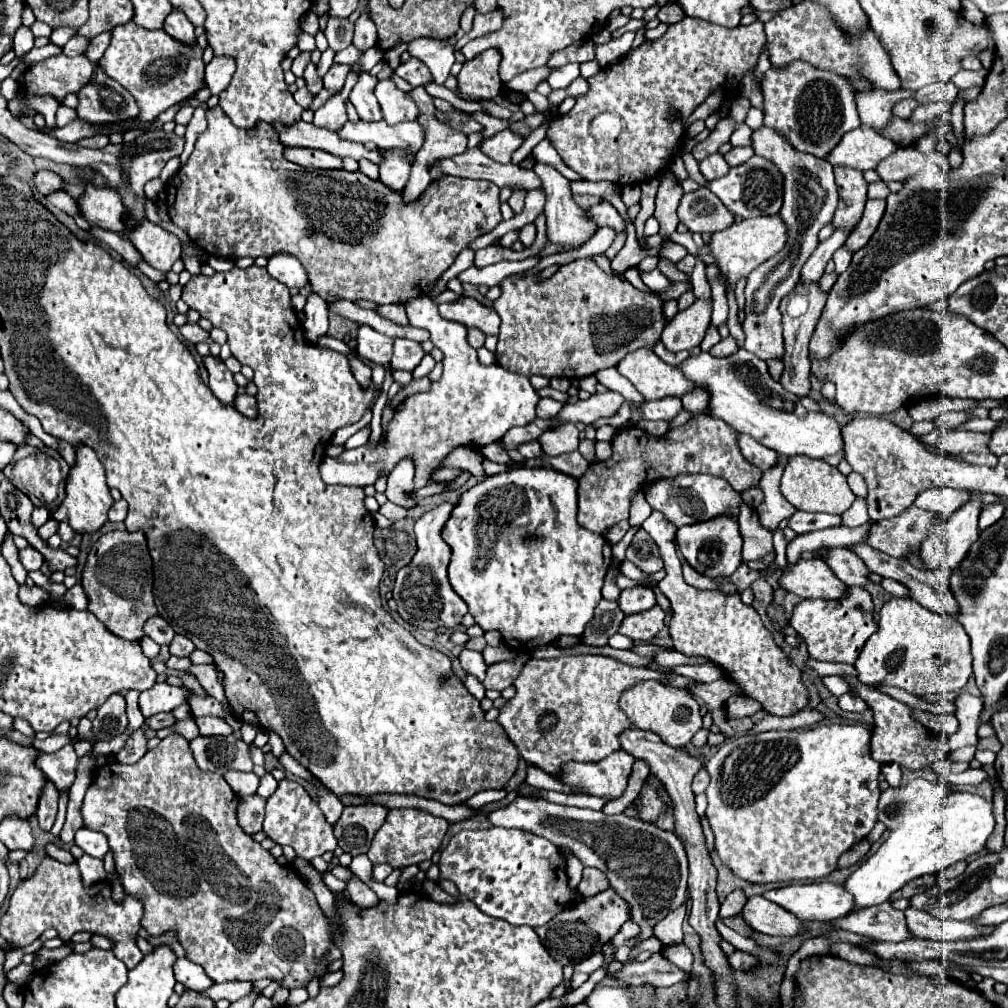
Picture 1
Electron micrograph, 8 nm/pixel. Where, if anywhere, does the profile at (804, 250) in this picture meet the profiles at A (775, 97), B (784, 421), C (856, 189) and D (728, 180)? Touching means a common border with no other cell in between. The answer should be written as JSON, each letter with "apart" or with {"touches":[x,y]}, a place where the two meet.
{"A":{"touches":[791,145]},"B":{"touches":[755,355]},"C":{"touches":[836,191]},"D":{"touches":[780,171]}}

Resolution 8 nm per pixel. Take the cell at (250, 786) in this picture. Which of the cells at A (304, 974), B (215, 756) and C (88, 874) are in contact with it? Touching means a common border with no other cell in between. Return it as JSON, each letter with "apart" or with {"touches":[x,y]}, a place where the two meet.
{"A":{"touches":[230,787]},"B":{"touches":[237,770]},"C":"apart"}

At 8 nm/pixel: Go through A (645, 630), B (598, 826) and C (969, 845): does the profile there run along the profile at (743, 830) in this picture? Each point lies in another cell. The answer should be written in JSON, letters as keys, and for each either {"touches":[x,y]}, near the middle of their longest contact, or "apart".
{"A":"apart","B":"apart","C":{"touches":[876,807]}}

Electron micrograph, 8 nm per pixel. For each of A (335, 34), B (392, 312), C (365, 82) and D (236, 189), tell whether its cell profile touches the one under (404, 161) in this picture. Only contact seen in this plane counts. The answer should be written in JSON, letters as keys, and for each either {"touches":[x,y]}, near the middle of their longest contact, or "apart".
{"A":"apart","B":"apart","C":"apart","D":{"touches":[387,187]}}

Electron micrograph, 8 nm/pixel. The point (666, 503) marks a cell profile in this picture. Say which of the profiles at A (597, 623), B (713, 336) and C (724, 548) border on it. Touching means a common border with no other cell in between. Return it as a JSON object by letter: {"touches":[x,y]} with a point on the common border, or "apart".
{"A":"apart","B":"apart","C":{"touches":[708,519]}}

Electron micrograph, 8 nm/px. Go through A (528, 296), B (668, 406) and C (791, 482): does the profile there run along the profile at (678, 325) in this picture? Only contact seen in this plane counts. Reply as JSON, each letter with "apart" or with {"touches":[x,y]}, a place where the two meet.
{"A":{"touches":[662,330]},"B":"apart","C":"apart"}

